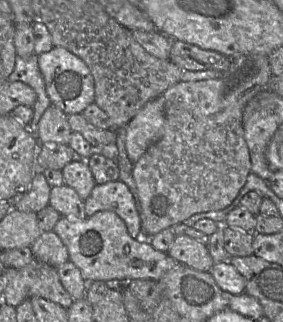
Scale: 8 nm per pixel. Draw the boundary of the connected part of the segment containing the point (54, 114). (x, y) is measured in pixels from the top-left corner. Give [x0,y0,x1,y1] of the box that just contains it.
[37,104,72,145]

